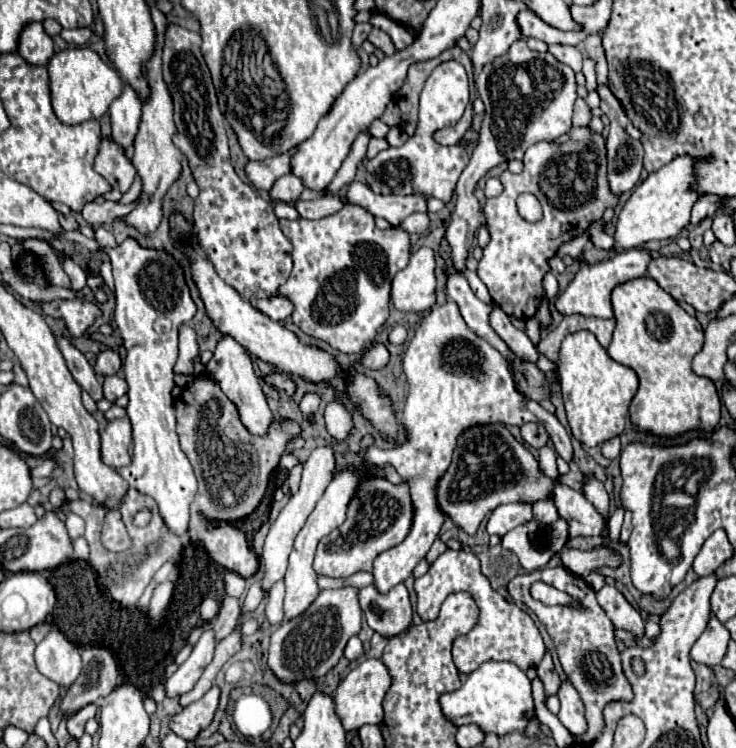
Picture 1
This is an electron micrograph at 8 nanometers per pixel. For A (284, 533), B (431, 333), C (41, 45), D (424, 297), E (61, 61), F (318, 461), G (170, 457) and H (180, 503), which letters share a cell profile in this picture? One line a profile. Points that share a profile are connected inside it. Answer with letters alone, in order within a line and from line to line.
A F
B
C
D
E
G H

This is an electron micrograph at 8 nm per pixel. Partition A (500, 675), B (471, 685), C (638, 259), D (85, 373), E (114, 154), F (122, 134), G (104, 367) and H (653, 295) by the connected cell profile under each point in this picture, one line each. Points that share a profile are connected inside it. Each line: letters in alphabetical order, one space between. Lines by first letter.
A B
C
D
E
F
G
H

